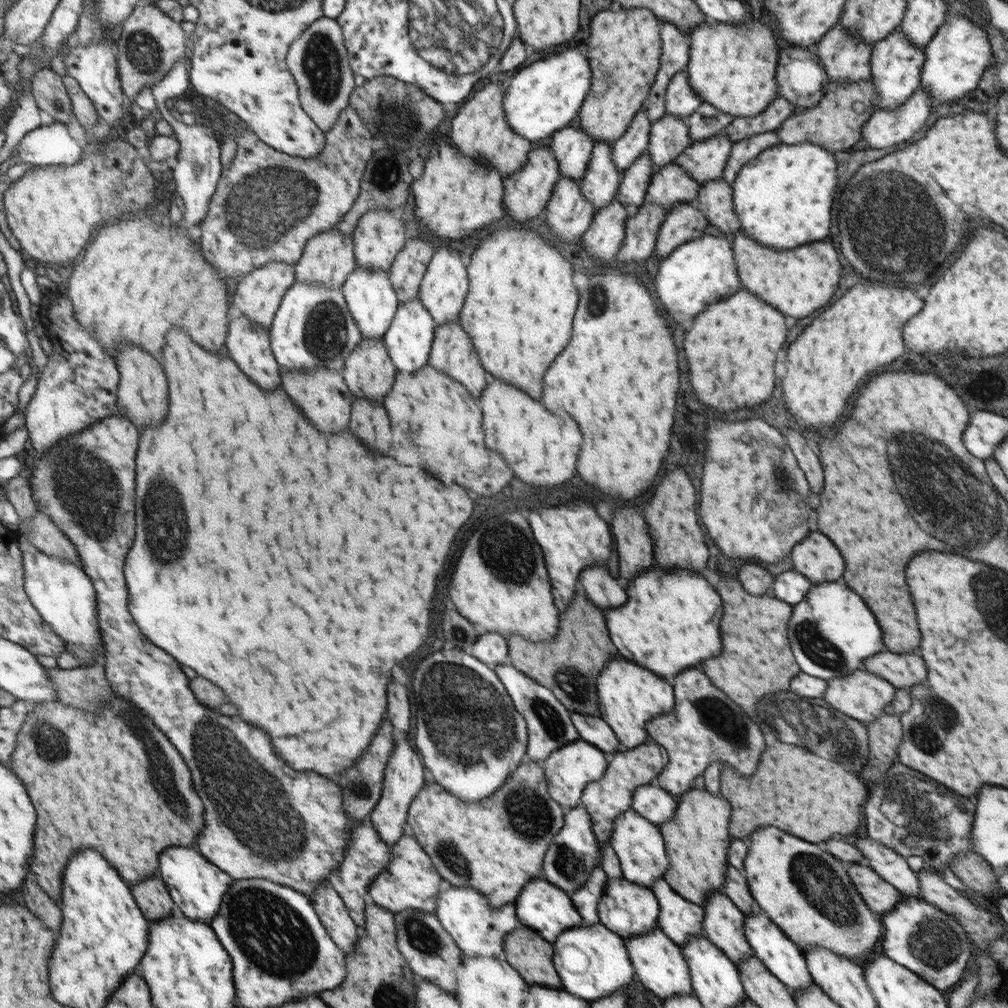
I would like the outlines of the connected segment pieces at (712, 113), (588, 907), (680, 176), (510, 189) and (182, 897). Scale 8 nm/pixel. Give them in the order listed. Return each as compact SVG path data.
M703 102L688 118L688 126L692 143L712 138L718 133L724 132L734 117L712 106L709 102Z
M596 867L570 897L583 918L583 924L590 926L599 922L598 901L603 895L608 877L602 867Z
M668 163L651 176L645 202L671 210L674 205L695 202L701 187L678 163Z
M538 143L536 150L532 150L529 154L526 164L505 178L507 190L504 204L508 216L512 216L512 220L516 222L526 222L536 218L544 206L547 206L560 177L559 162L552 148L548 143Z
M172 846L164 852L162 872L179 911L195 921L209 924L218 916L228 891L236 882L231 874L213 863L202 851L184 846Z

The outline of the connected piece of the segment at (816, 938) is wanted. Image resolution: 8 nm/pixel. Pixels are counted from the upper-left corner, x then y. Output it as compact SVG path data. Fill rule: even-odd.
M774 826L756 829L749 838L748 850L750 852L743 866L743 873L753 899L759 904L762 912L796 942L800 950L805 951L813 946L826 947L856 963L866 962L870 958L870 954L876 950L876 942L882 936L882 924L878 920L878 913L872 912L851 881L850 874L847 873L849 863L832 856L824 844L816 846L804 842L796 836L780 832Z

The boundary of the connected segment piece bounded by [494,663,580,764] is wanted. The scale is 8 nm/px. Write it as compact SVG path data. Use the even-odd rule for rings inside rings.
M511 663L498 664L494 669L503 681L507 693L520 706L520 714L528 721L530 740L528 741L528 756L532 761L542 764L556 749L569 742L578 741L579 731L571 719L570 711L555 697L555 694L536 679L529 677Z

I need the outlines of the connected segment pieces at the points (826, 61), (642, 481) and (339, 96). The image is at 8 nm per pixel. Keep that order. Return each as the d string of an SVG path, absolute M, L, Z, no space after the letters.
M839 24L816 44L830 83L870 80L873 44L858 40Z
M612 270L608 274L591 275L588 288L580 294L572 338L560 352L560 358L550 364L548 378L544 378L542 402L548 402L552 410L566 410L584 426L584 454L580 458L582 478L616 500L634 500L654 484L670 446L676 414L680 376L676 344L666 316L656 310L654 298L648 294L648 288L632 274Z
M326 17L312 24L294 42L288 62L301 88L303 107L324 132L330 132L340 120L342 112L351 105L356 90L356 76L351 65L345 33L339 21Z

